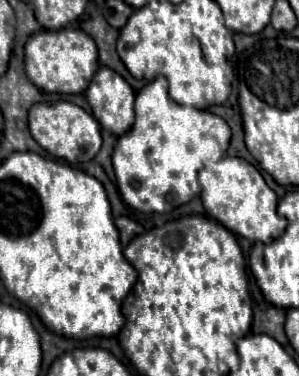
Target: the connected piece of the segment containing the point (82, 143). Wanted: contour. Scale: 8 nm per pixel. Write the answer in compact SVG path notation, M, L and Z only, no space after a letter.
M70 101L32 105L32 109L28 113L28 125L30 125L32 137L44 151L48 151L52 157L62 159L66 163L90 161L96 157L96 153L100 151L100 145L102 145L98 121L90 113L86 113L82 107L78 107Z

